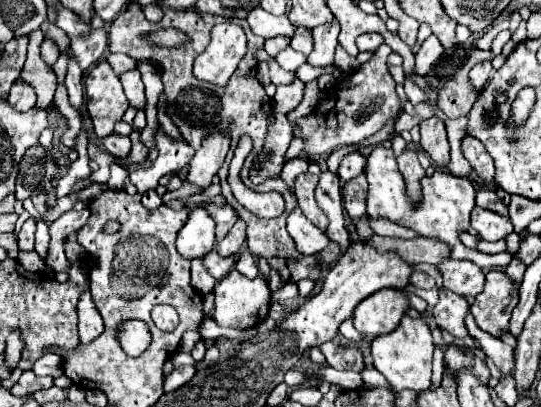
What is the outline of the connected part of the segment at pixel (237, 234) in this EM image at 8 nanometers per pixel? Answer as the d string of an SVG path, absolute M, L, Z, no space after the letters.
M237 219L237 223L233 225L233 229L227 233L227 237L217 243L217 251L223 255L223 257L229 257L229 255L237 255L241 249L243 249L243 243L245 243L245 221L243 219Z

